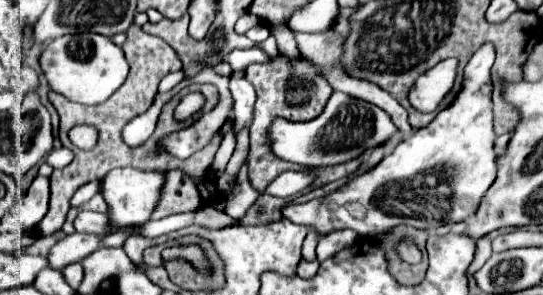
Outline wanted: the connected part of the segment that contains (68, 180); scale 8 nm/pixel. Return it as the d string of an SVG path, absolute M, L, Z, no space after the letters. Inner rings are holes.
M132 24L128 28L127 40L122 46L122 50L124 50L126 60L130 64L130 74L128 74L126 82L122 84L122 88L116 90L106 102L102 102L98 106L80 106L76 102L70 102L68 98L64 98L58 92L50 92L50 100L52 100L52 104L56 106L56 110L60 114L60 140L66 148L70 148L74 152L74 160L72 160L70 166L52 172L52 178L50 178L50 188L52 188L50 208L48 208L48 214L44 216L44 220L38 224L38 234L40 236L50 236L50 234L54 234L62 228L62 224L66 220L66 214L70 210L70 198L82 184L92 182L92 180L100 180L114 168L132 166L130 164L130 146L122 140L122 128L132 120L132 116L140 116L142 112L146 112L151 106L158 92L160 80L166 74L170 74L174 70L180 70L180 60L178 60L174 48L168 46L162 38L146 34L136 24ZM78 124L90 124L100 132L100 140L98 140L96 148L80 150L68 140L68 130L72 126L78 126Z

